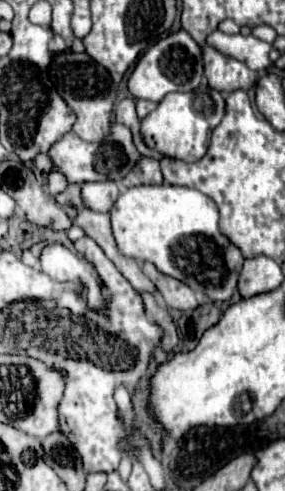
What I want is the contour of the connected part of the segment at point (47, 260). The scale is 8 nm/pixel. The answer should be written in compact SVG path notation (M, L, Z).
M51 243L43 247L39 261L43 273L47 273L51 279L83 283L89 289L91 307L99 309L103 305L103 289L97 273L75 251L67 249L61 243Z

